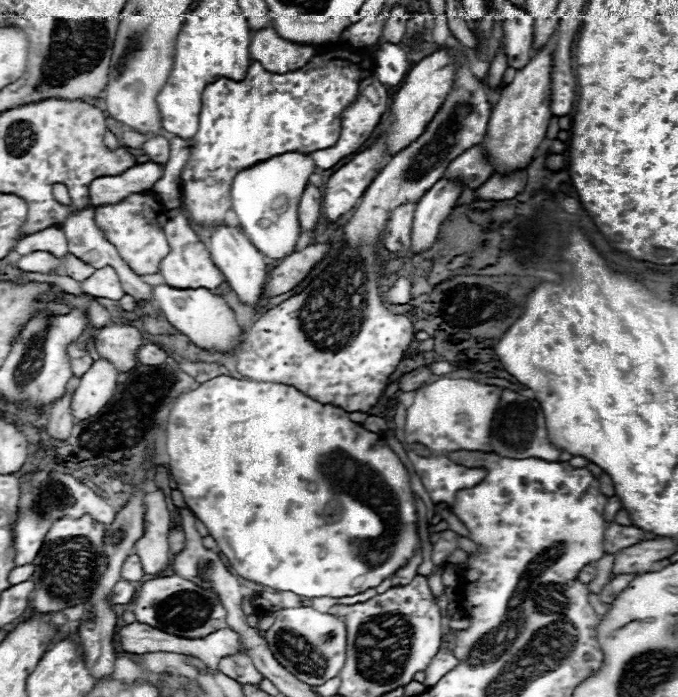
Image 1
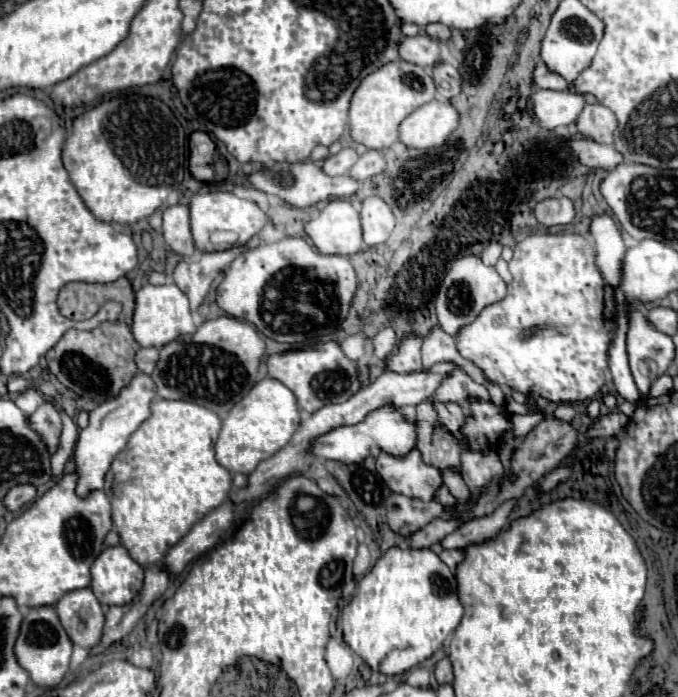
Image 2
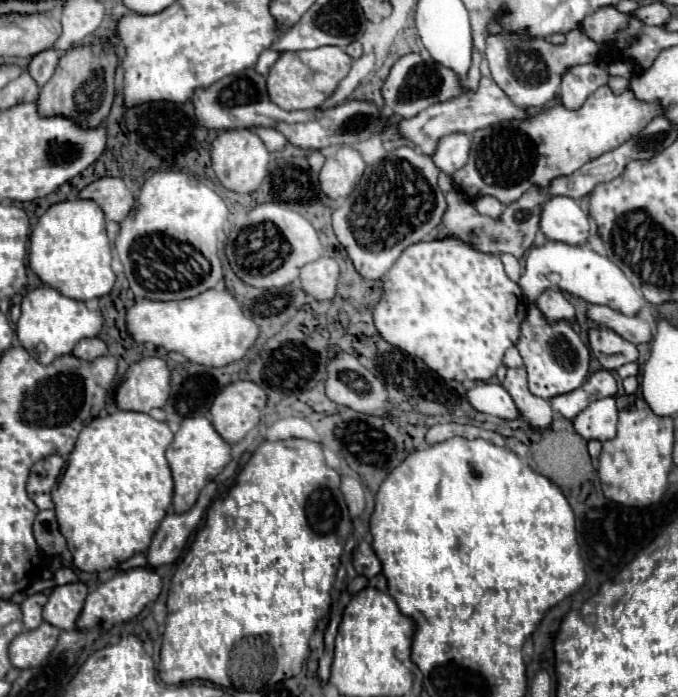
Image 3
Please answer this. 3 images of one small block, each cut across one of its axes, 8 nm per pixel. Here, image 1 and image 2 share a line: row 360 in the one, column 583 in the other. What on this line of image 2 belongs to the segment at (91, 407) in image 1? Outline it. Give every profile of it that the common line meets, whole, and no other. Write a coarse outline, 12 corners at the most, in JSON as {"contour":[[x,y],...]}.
{"contour":[[536,90],[536,122],[548,130],[576,122],[586,106],[570,90]]}

